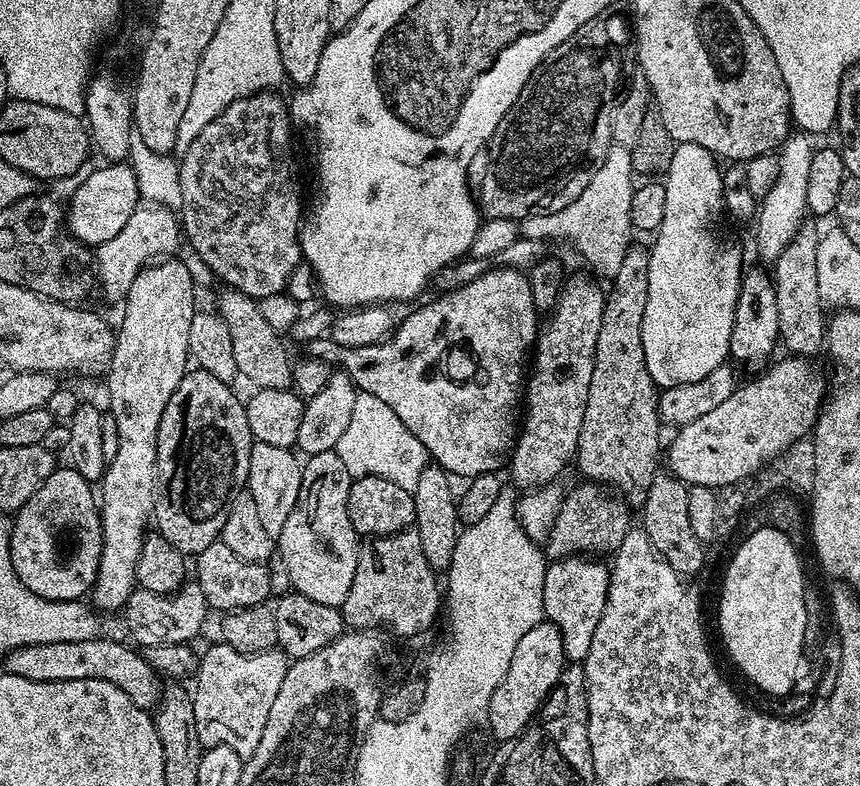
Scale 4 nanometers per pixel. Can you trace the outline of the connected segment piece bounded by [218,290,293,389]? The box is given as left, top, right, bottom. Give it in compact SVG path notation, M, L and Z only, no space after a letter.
M224 290L220 296L220 308L218 315L230 326L230 343L234 346L234 362L238 362L238 370L243 379L252 383L253 389L258 388L292 388L292 365L293 361L288 360L288 352L280 341L281 333L271 328L270 323L259 312L257 301L252 297L235 290Z

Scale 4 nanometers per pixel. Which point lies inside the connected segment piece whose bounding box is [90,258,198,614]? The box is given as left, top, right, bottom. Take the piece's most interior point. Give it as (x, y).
(150, 357)

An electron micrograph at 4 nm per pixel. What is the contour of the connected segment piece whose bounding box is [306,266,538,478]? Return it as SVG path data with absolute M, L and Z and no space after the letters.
M493 266L481 277L474 279L472 282L467 282L461 288L452 289L449 292L441 291L436 297L438 297L437 300L432 300L429 304L414 309L401 324L399 321L393 327L390 335L381 340L379 344L347 348L338 342L334 342L327 335L322 335L306 344L307 355L311 359L326 362L333 369L345 372L356 383L360 392L369 392L374 394L374 398L386 402L386 406L390 406L390 410L394 410L394 414L398 414L398 418L402 418L402 426L406 426L406 430L410 430L410 434L414 434L414 438L418 438L418 442L422 442L422 446L428 452L429 457L453 477L471 478L487 472L499 473L501 471L500 463L503 460L505 463L511 457L516 446L518 417L522 412L522 397L526 392L526 361L529 359L538 339L538 327L536 328L538 313L534 298L531 297L531 282L528 281L527 275L521 269Z

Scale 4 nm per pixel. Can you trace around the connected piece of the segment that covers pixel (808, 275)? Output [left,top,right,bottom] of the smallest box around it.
[771,226,826,357]

